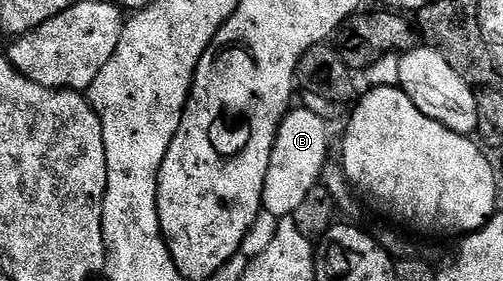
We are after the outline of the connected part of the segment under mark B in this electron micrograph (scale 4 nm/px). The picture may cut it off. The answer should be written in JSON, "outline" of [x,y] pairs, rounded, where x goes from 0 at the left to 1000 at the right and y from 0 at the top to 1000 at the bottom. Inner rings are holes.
{"outline":[[[608,388],[573,391],[551,459],[543,537],[535,559],[535,616],[527,616],[523,747],[557,772],[577,772],[606,701],[636,648],[650,566],[652,441]]]}

